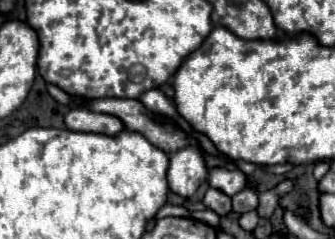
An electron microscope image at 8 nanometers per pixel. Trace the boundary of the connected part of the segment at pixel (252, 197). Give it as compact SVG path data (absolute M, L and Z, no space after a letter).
M245 188L245 190L241 190L241 192L237 192L237 194L233 196L233 210L235 210L237 214L245 214L245 212L249 212L249 210L255 210L257 204L259 204L257 192L251 190L251 188Z

